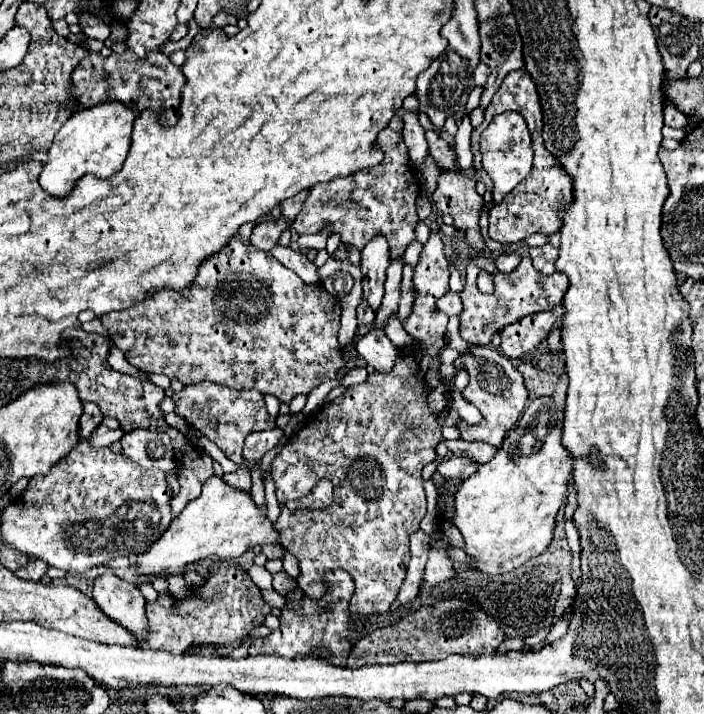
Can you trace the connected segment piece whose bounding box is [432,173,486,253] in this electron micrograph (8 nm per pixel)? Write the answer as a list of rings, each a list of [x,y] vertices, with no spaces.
[[[442,173],[438,187],[432,195],[434,205],[440,213],[454,217],[454,227],[464,233],[464,241],[476,253],[486,251],[486,243],[480,235],[480,211],[484,199],[474,189],[476,181],[458,173]]]

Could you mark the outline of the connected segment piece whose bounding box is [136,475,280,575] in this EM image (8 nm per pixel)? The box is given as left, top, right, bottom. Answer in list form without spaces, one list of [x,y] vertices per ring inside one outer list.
[[[210,477],[202,485],[202,495],[192,499],[186,509],[170,523],[166,533],[146,551],[146,555],[138,557],[136,565],[140,567],[140,575],[168,575],[178,573],[178,569],[196,563],[200,559],[236,559],[246,549],[252,549],[254,545],[280,545],[280,533],[274,529],[274,523],[268,519],[266,507],[258,507],[248,491],[240,491],[232,485],[228,485],[222,477]]]

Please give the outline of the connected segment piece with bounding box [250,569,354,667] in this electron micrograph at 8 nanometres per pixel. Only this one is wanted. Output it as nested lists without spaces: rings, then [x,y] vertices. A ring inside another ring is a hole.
[[[334,569],[326,573],[326,583],[328,583],[328,593],[322,599],[310,599],[300,589],[288,593],[290,605],[282,609],[280,629],[272,631],[264,639],[256,639],[254,645],[250,647],[250,655],[300,657],[300,655],[310,655],[314,647],[324,647],[322,651],[330,653],[328,655],[330,663],[338,667],[346,667],[344,661],[352,647],[348,641],[348,601],[354,591],[354,581],[346,571]]]

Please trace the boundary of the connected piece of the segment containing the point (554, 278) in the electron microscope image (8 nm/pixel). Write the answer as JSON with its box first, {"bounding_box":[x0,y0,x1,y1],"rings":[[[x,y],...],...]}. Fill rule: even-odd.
{"bounding_box":[460,255,568,345],"rings":[[[476,255],[470,261],[468,269],[466,269],[466,283],[464,283],[464,289],[460,293],[462,295],[462,303],[464,303],[464,311],[460,315],[460,335],[468,343],[488,345],[492,335],[502,331],[506,325],[516,323],[518,319],[522,319],[526,315],[540,313],[540,311],[552,311],[552,307],[562,305],[566,289],[568,289],[568,277],[566,275],[554,273],[554,275],[546,277],[540,271],[534,269],[530,257],[524,257],[514,271],[502,273],[502,271],[496,269],[496,265],[494,265],[494,261],[490,257]],[[482,269],[494,273],[496,291],[492,295],[484,295],[476,287],[476,277],[478,277],[478,273]]]}

